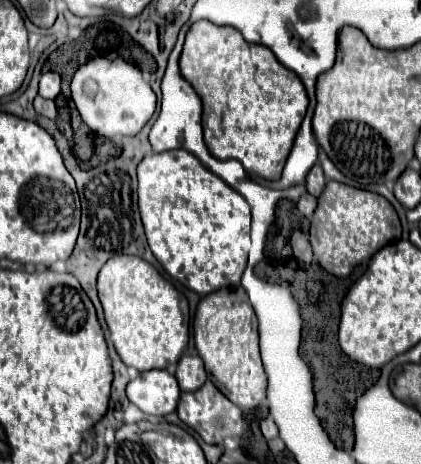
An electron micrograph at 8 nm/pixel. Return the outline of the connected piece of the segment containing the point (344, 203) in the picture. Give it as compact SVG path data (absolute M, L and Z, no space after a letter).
M327 181L309 227L315 261L335 277L347 277L355 265L369 261L385 243L401 239L401 223L393 205L371 191Z

